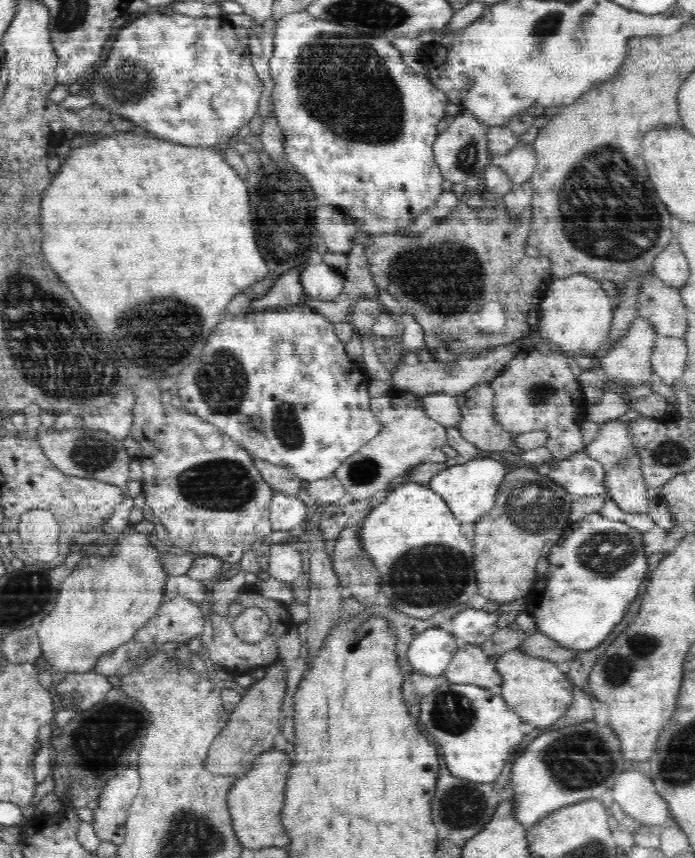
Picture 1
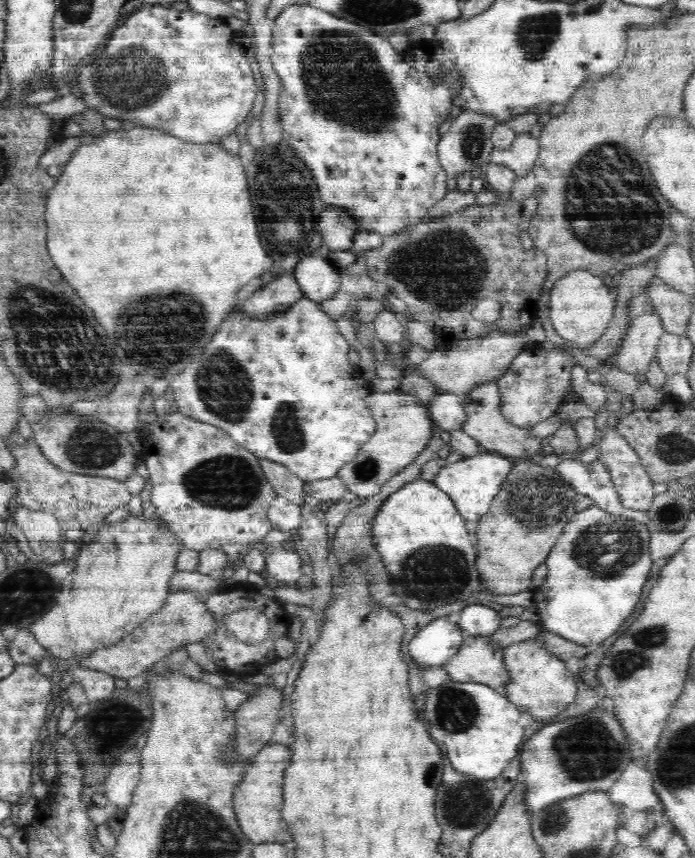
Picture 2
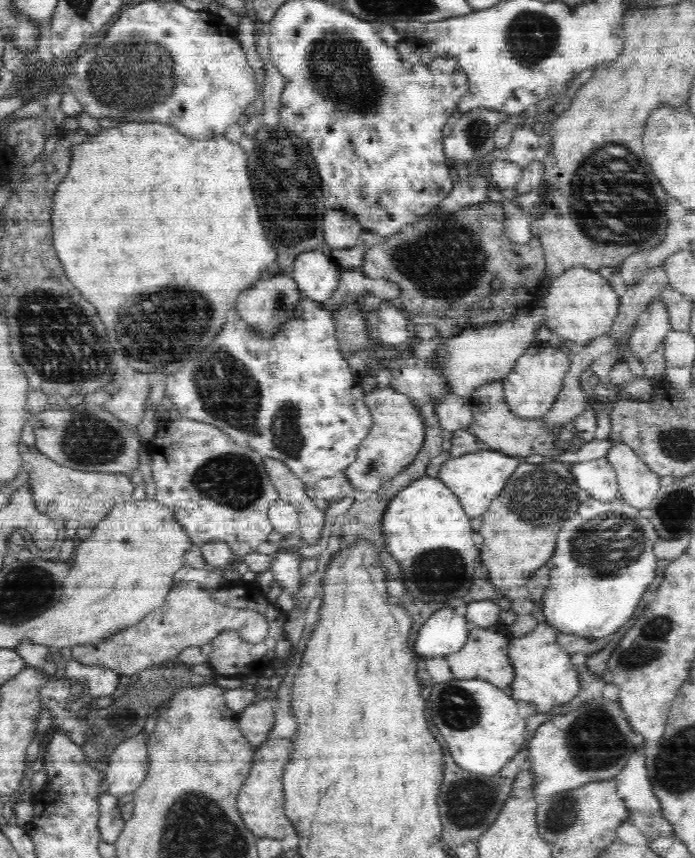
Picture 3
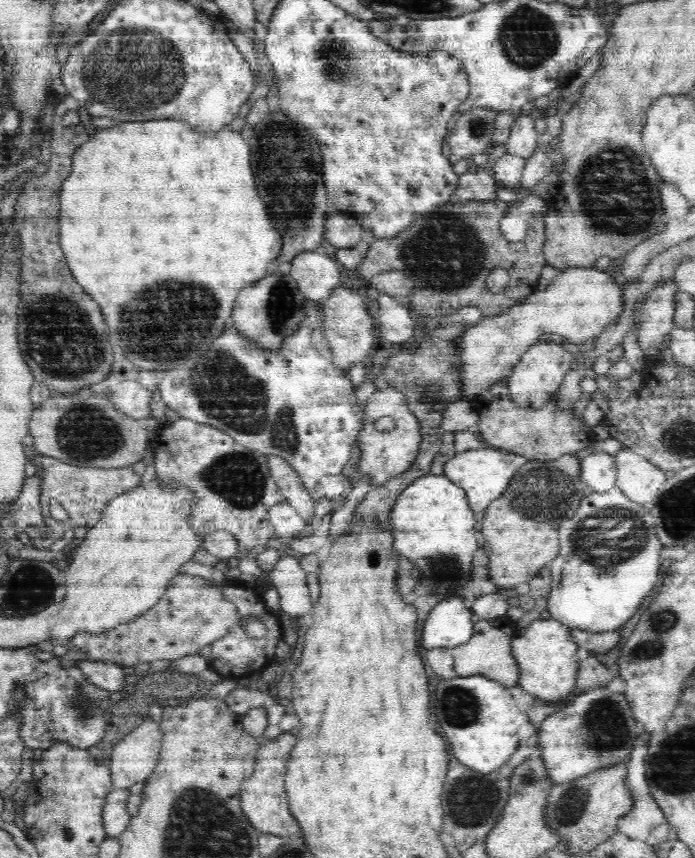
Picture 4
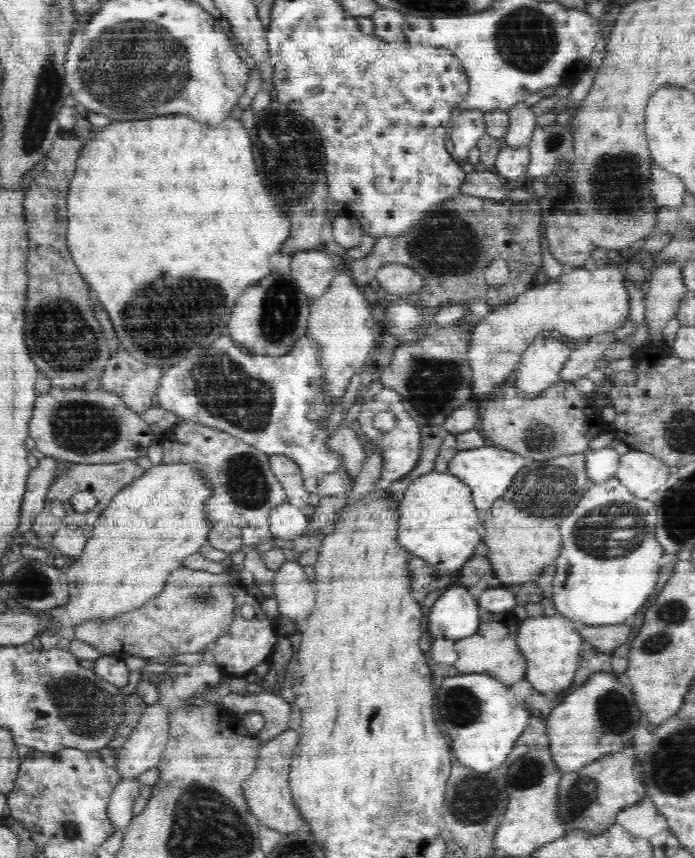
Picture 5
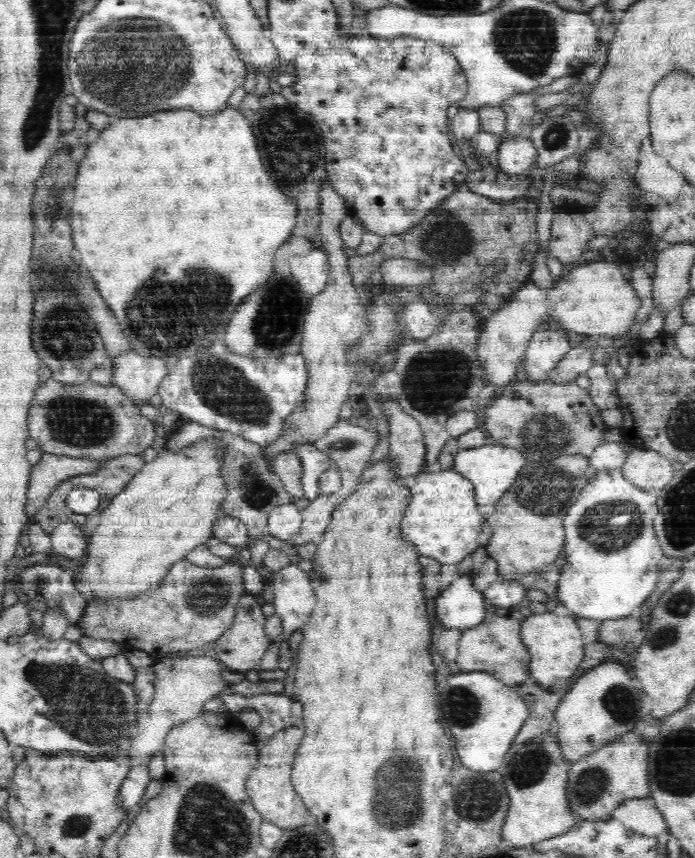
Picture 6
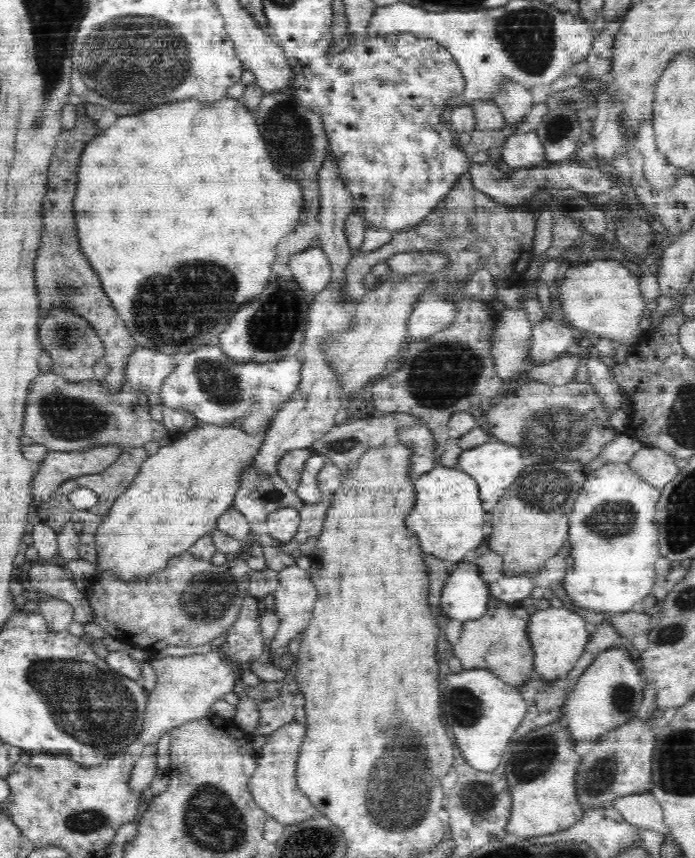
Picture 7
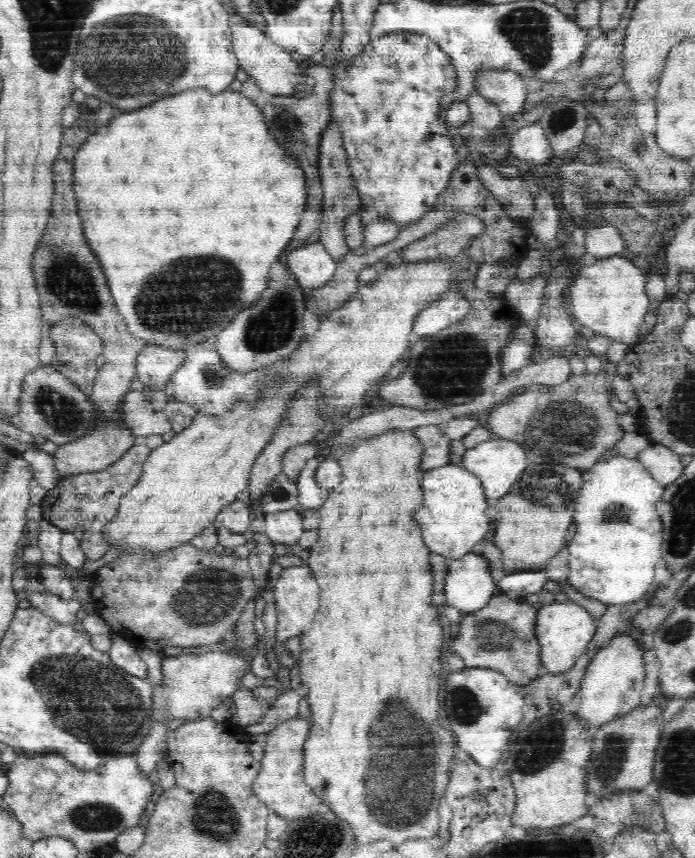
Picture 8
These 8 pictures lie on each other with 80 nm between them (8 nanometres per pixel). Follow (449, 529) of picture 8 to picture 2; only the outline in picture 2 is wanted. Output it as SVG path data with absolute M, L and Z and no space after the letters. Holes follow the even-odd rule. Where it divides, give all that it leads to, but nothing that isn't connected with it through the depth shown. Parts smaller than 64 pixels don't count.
M424 479L414 480L391 494L383 503L372 526L372 542L388 570L393 586L393 594L402 598L401 603L412 611L436 610L440 606L464 601L480 589L479 572L474 566L476 550L472 536L464 528L463 515L455 506L455 501L440 489L436 483Z

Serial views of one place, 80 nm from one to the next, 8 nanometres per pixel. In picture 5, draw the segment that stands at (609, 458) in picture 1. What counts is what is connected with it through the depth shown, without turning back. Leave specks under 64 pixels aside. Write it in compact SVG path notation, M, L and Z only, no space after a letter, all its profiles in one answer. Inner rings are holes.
M630 448L620 457L618 478L636 498L652 499L655 492L669 479L671 473L663 459Z

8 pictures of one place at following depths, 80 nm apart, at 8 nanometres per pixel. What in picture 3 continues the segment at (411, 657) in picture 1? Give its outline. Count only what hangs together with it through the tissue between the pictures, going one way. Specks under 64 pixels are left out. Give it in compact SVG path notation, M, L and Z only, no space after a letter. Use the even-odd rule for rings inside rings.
M444 604L442 609L428 618L414 642L418 657L446 658L464 647L471 627L466 616L456 614L456 609Z

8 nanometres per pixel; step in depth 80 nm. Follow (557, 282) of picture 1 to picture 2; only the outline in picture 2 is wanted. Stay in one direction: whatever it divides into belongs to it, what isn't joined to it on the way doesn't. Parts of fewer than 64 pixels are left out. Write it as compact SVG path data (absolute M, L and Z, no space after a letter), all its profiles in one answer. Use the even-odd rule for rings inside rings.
M572 270L550 289L550 320L556 334L565 340L566 346L572 344L579 349L592 346L606 332L615 316L616 300L610 296L610 290L604 286L600 277L588 270Z

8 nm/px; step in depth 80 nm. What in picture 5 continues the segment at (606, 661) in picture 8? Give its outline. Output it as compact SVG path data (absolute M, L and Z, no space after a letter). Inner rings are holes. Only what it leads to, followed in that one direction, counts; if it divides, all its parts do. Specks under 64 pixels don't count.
M614 672L594 674L552 708L546 721L548 748L552 761L562 775L580 770L604 755L620 751L633 741L636 728L644 716L635 705L631 686L620 684L619 677Z

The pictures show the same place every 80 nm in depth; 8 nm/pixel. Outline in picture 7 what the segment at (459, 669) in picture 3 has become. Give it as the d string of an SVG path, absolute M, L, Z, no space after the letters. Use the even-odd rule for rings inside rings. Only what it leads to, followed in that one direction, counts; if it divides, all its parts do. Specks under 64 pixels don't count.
M490 598L486 615L464 623L460 639L453 646L454 655L462 664L462 670L488 669L504 683L516 688L530 682L535 658L532 642L528 639L527 628L530 621L530 614L525 608Z

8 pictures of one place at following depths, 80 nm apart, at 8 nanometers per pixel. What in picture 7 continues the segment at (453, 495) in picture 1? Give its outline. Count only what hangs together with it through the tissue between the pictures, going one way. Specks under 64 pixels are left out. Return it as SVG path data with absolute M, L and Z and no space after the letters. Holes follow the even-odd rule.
M498 440L486 442L480 446L463 450L459 455L456 468L464 471L466 474L472 475L479 485L479 495L482 502L488 500L498 500L498 498L508 494L506 488L510 488L520 473L525 469L527 461L523 458L523 451L511 443Z

